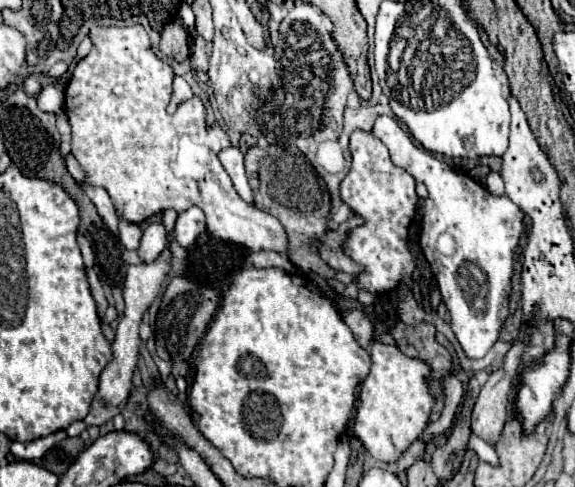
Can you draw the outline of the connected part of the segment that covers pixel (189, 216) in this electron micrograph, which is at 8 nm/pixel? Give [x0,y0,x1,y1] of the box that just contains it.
[173,207,205,247]

